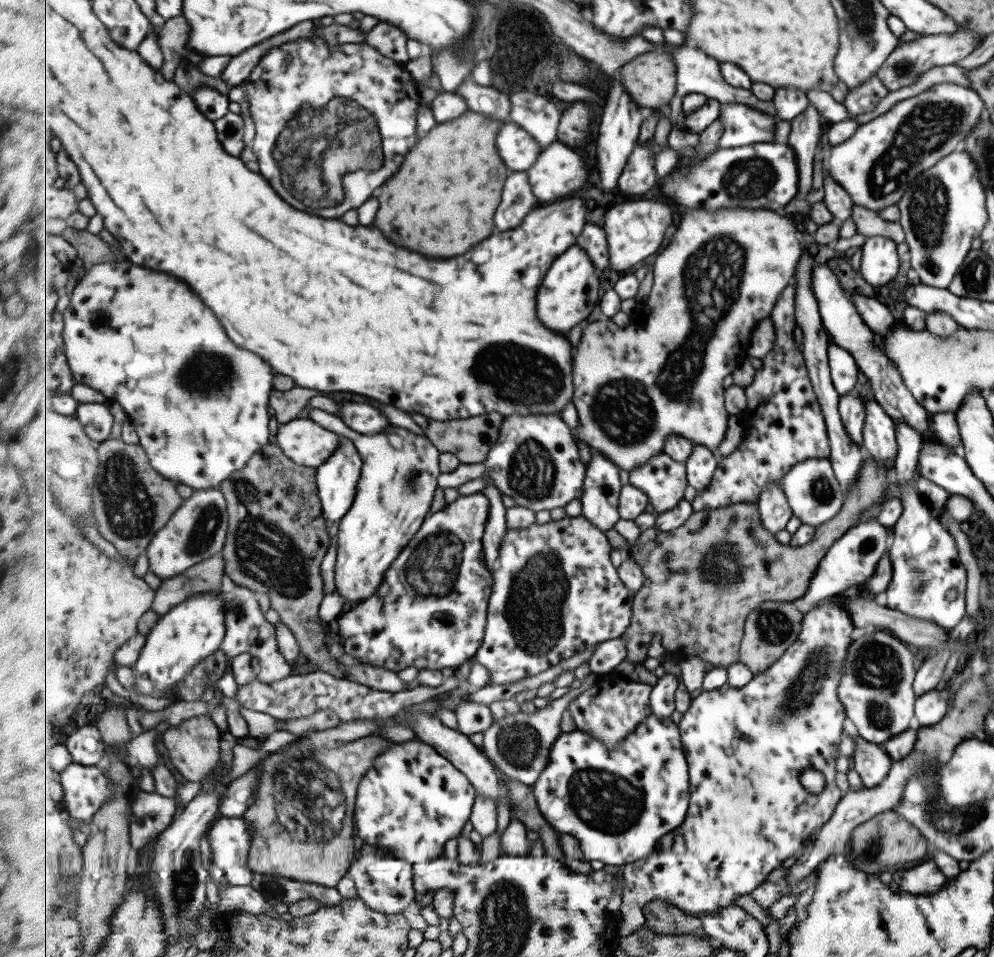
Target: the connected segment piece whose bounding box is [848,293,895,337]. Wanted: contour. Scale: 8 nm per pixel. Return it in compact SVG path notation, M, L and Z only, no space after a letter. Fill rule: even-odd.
M849 294L848 295L853 307L857 312L857 315L861 317L861 320L869 326L873 334L884 337L883 334L887 334L885 330L891 328L891 324L895 322L893 316L889 314L889 310L877 302L877 300L871 300L863 294Z

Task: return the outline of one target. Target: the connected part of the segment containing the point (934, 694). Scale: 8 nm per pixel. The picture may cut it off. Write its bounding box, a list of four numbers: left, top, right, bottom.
[913,686,947,726]

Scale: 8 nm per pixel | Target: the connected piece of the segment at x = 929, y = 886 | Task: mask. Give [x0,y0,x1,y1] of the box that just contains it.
[891,861,947,895]

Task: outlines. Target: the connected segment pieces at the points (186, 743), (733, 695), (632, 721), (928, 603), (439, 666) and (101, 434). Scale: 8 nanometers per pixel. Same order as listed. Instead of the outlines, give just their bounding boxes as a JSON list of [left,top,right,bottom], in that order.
[[162,716,223,782],[618,592,853,938],[569,670,652,749],[885,422,965,630],[337,492,494,672],[76,403,116,443]]

